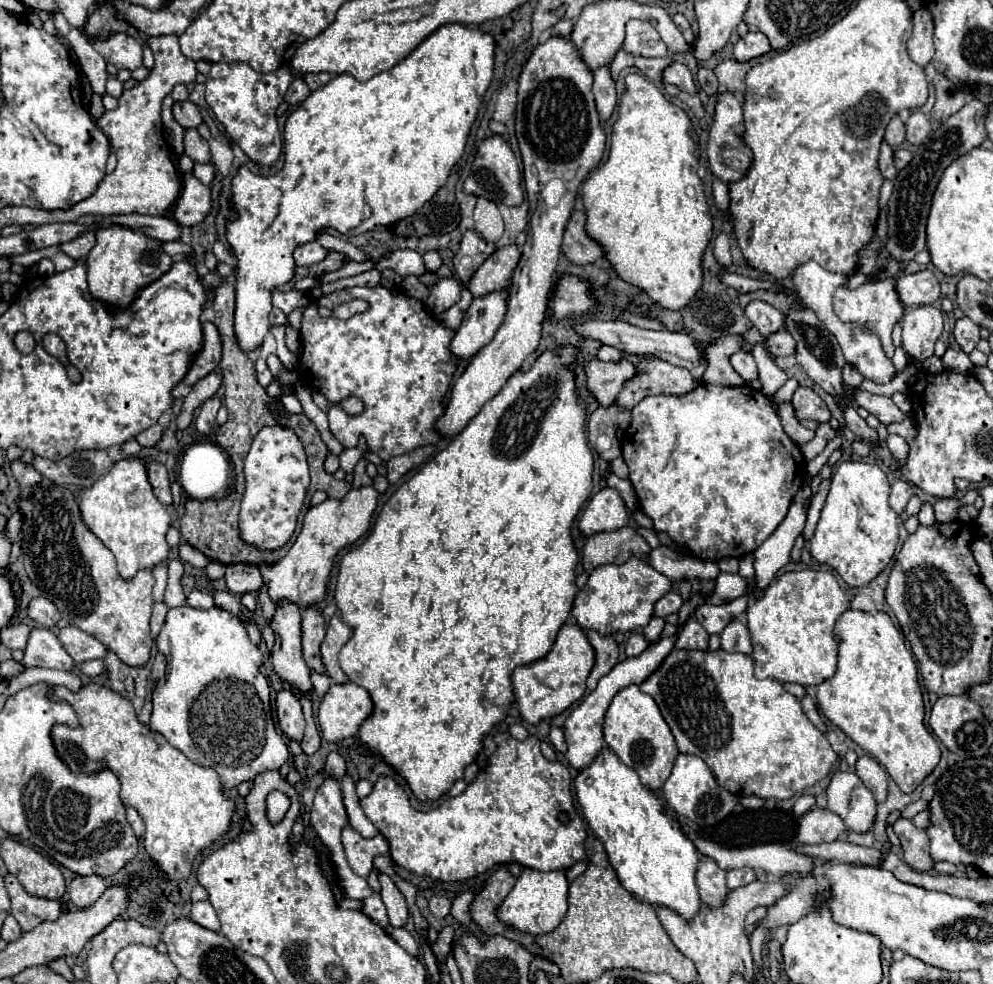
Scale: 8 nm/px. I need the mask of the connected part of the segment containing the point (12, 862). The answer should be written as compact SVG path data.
M17 840L1 842L1 858L21 886L39 898L59 900L65 894L65 878L57 864Z

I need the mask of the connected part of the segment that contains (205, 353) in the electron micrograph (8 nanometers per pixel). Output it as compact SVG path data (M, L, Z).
M205 322L203 324L203 334L205 334L205 346L195 356L195 360L191 364L191 370L183 378L183 382L189 384L189 386L199 382L201 378L205 378L221 362L221 336L217 332L217 326L213 322Z

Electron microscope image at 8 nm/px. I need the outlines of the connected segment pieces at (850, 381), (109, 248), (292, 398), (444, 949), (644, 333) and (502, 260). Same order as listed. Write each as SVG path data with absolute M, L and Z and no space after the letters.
M849 364L843 368L843 380L845 380L845 384L847 386L861 386L861 382L863 382L863 376L855 370L855 368L851 368Z
M113 224L109 228L97 228L95 236L97 236L97 244L87 254L89 292L95 298L107 302L109 306L127 308L127 304L135 300L141 288L163 276L173 264L173 258L163 250L161 240L149 238L133 228Z
M283 394L281 396L281 401L288 412L293 414L300 414L303 412L302 406L295 394Z
M445 926L441 932L439 932L439 938L437 942L433 942L433 954L437 956L439 962L445 962L445 956L449 954L451 950L451 938L453 938L453 928L451 926Z
M593 320L593 322L583 322L581 326L577 326L577 332L585 338L593 338L593 340L599 340L607 346L615 346L627 354L639 354L639 356L655 356L655 358L661 358L661 360L667 360L675 366L681 366L681 368L687 368L691 372L691 376L695 378L695 382L701 382L703 380L703 372L705 372L705 366L703 364L703 356L699 356L699 348L695 348L695 344L705 344L705 342L697 342L695 338L687 336L687 334L681 334L681 332L667 332L667 330L661 330L661 332L653 332L653 330L643 330L643 328L637 328L637 326L631 326L623 320L611 320L611 322L603 322L603 320Z
M515 244L511 246L503 246L497 248L475 272L475 276L469 282L469 290L475 298L491 294L491 292L499 292L509 288L511 284L511 276L513 270L517 266L521 258L521 252Z

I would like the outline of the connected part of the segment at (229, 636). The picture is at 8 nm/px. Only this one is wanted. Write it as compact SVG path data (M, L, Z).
M191 606L171 608L159 632L156 647L165 656L167 666L165 678L159 680L153 690L151 730L163 734L167 742L181 750L189 760L213 768L221 776L225 790L235 788L245 780L253 780L261 772L279 770L287 762L287 744L277 734L271 718L269 684L259 672L263 662L261 650L249 640L243 622L235 614L217 606L209 610L197 610Z

